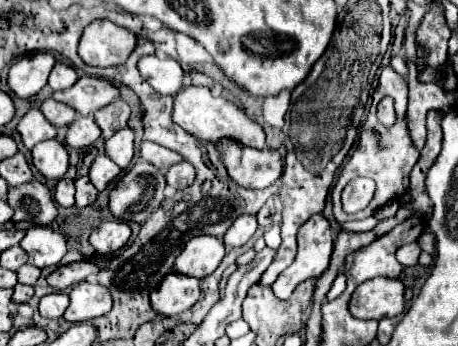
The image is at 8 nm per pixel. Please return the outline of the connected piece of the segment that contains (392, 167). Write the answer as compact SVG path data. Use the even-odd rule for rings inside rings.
M383 67L381 75L379 75L379 85L377 89L373 91L371 95L371 107L369 107L369 117L365 119L365 123L359 127L359 143L355 147L355 151L351 153L349 161L343 165L343 171L337 179L337 185L333 189L333 215L337 219L337 223L343 223L343 211L339 209L341 207L341 189L339 187L345 187L351 179L355 177L371 177L377 185L375 189L375 197L371 199L371 203L357 215L353 215L355 219L365 219L365 217L371 217L383 203L391 201L391 199L397 199L401 197L407 189L409 189L409 173L411 169L415 167L417 159L419 159L419 149L413 145L411 141L411 135L409 135L409 129L407 129L407 99L409 99L409 87L407 87L407 81L397 75L391 67ZM383 95L391 95L395 99L395 111L397 111L397 121L395 125L391 127L385 127L383 123L379 123L377 115L375 115L375 107L379 103L379 99Z

